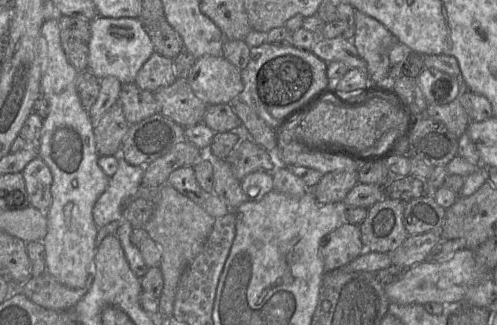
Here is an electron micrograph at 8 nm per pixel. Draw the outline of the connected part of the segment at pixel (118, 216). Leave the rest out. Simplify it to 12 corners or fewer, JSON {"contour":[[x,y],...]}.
{"contour":[[119,149],[117,171],[96,200],[97,228],[123,221],[123,209],[141,187],[144,166]]}

